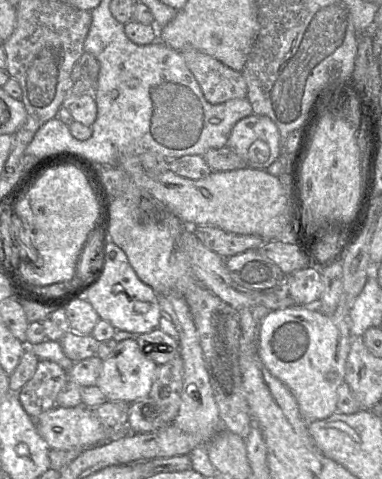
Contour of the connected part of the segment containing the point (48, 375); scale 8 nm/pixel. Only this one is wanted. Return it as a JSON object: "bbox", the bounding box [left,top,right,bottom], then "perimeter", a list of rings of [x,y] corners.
{"bbox":[18,360,68,418],"perimeter":[[[39,360],[33,376],[18,391],[18,399],[28,415],[37,418],[56,406],[56,398],[68,382],[67,371],[49,360]]]}

